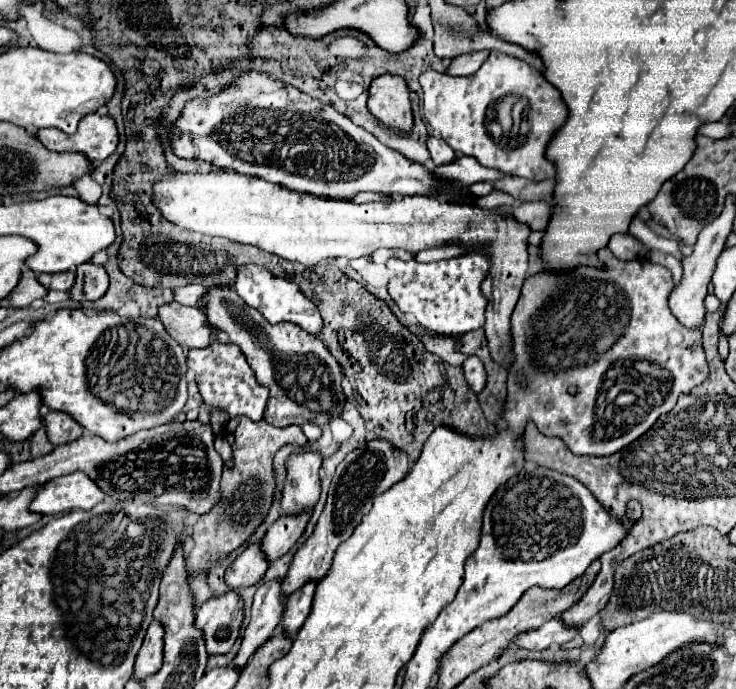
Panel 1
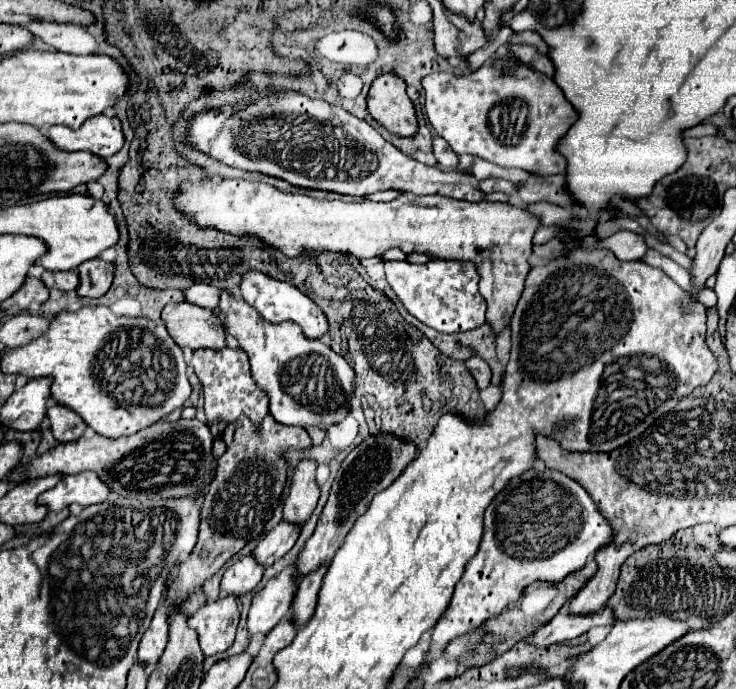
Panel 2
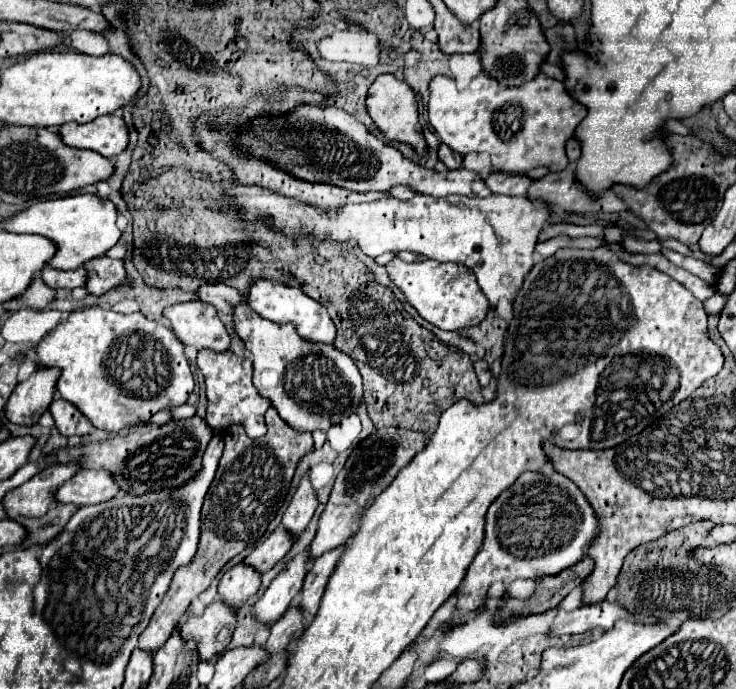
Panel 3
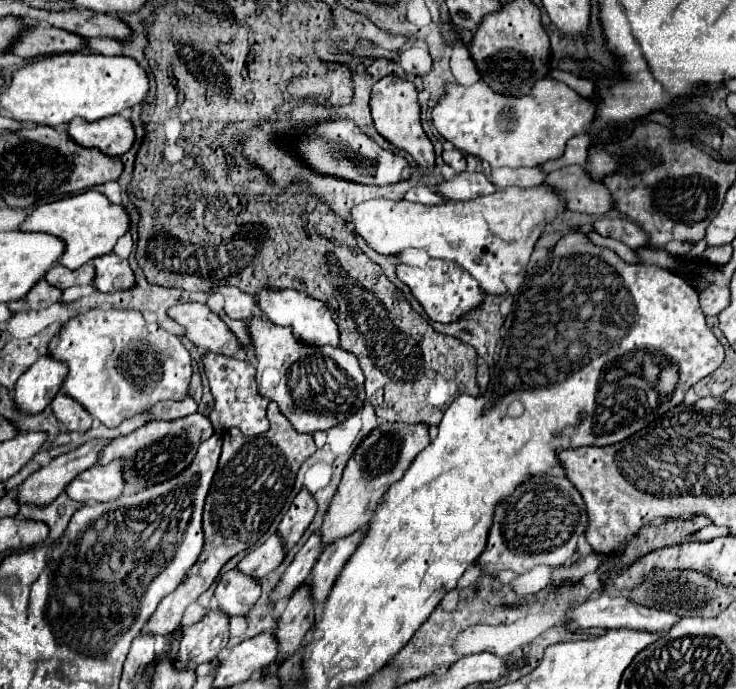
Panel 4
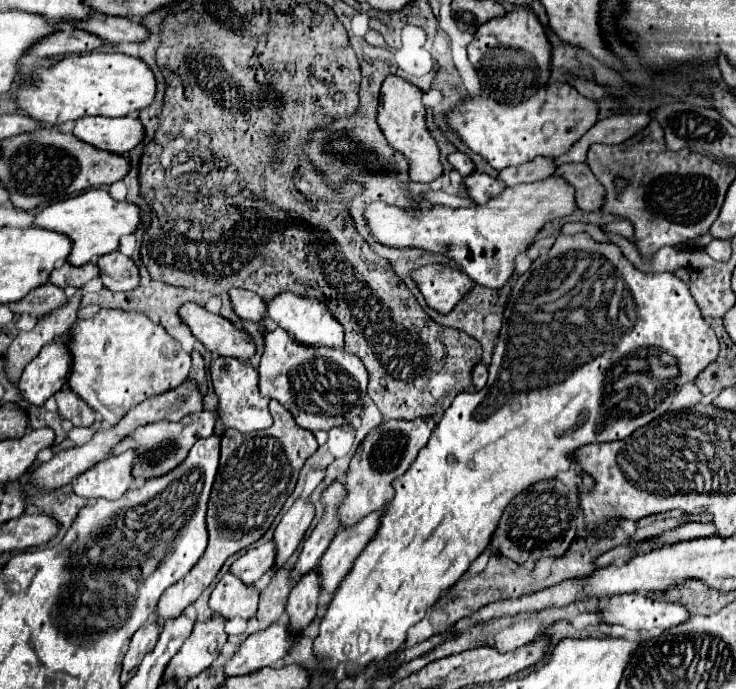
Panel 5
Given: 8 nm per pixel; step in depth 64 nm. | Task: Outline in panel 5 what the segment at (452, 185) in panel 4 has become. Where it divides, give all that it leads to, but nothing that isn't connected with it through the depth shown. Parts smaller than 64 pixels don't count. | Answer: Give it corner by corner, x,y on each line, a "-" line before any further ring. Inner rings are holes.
472,172
470,176
464,178
464,188
468,192
468,198
472,198
476,204
480,204
482,200
490,200
492,196
498,196
504,190
504,184
500,184
500,180
488,176
488,174

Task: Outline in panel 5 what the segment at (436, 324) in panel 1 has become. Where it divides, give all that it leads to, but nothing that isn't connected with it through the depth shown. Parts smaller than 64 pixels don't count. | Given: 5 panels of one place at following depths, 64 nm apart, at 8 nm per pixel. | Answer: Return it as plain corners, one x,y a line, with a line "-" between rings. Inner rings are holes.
438,262
420,266
410,276
422,292
428,308
436,310
438,314
452,312
452,308
474,288
474,280
470,280
462,270

